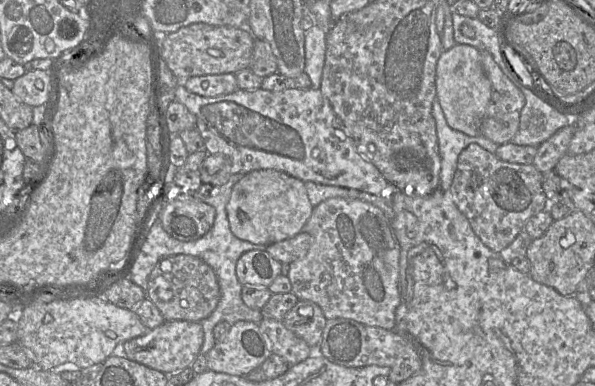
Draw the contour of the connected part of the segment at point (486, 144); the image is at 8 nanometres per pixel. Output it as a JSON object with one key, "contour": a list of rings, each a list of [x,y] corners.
{"contour":[[[436,98],[432,104],[432,116],[435,120],[441,159],[439,188],[443,191],[448,191],[457,168],[458,156],[463,149],[470,144],[478,144],[488,152],[495,154],[499,145],[484,136],[470,137],[450,128]]]}

